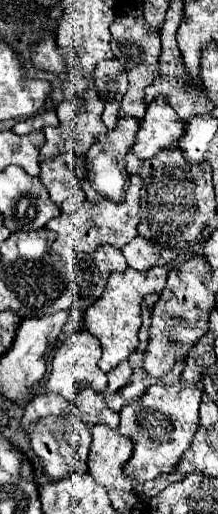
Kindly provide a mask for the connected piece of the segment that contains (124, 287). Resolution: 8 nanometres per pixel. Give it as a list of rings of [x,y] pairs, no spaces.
[[[166,265],[152,267],[146,273],[134,271],[130,267],[122,273],[112,273],[102,297],[84,311],[84,329],[92,333],[102,345],[102,357],[98,361],[98,367],[104,373],[112,371],[118,363],[126,361],[128,355],[138,347],[142,297],[148,293],[162,293],[162,289],[166,287],[166,273],[168,273]]]

